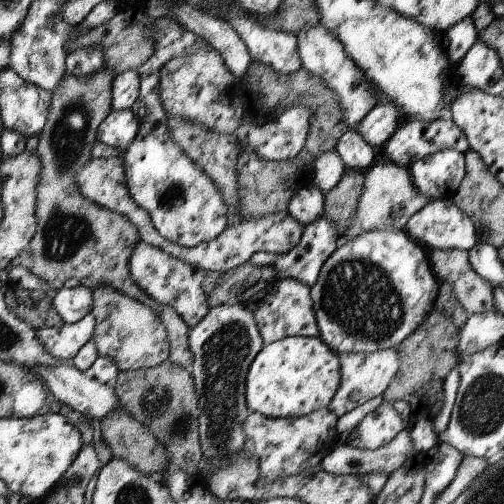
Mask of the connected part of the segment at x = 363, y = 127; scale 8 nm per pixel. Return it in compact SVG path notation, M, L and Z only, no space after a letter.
M377 104L355 129L370 146L382 146L401 124L397 108L389 104Z

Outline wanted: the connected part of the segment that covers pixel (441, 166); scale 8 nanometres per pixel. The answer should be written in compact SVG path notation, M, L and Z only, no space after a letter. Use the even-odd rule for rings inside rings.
M454 149L435 152L410 168L411 179L422 196L452 200L465 175L465 156Z

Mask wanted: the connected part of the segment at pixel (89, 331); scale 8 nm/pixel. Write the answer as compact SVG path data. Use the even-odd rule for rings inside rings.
M90 311L78 322L64 323L60 328L39 328L38 337L45 345L46 352L61 362L70 363L80 348L91 341L95 328L96 320Z

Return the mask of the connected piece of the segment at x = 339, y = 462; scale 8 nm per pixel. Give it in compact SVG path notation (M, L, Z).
M402 430L394 440L376 450L357 449L347 443L336 445L320 464L320 468L336 475L356 475L381 472L390 476L405 460L417 454L408 430Z

